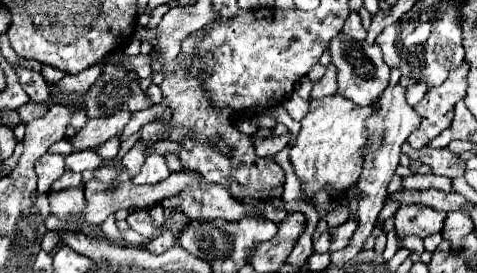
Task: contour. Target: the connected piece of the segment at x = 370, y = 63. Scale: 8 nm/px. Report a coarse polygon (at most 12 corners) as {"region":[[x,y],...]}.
{"region":[[343,38],[327,52],[337,92],[359,106],[383,94],[389,66],[379,44]]}

